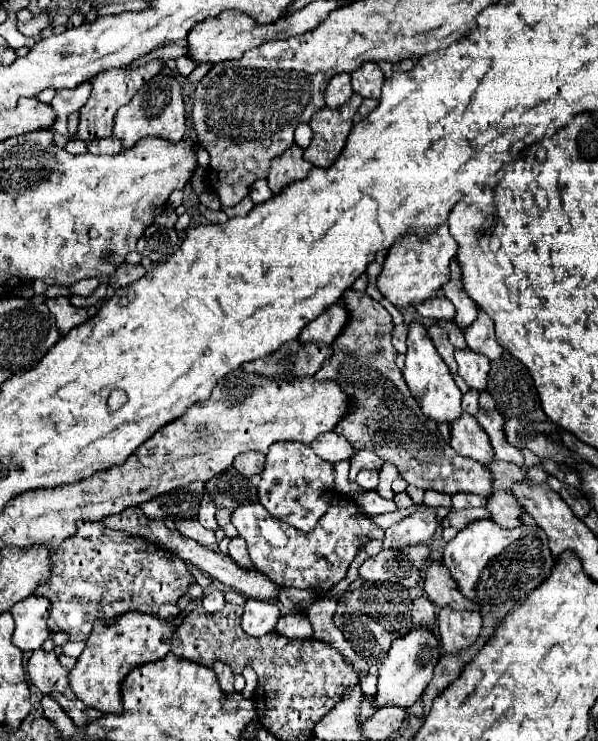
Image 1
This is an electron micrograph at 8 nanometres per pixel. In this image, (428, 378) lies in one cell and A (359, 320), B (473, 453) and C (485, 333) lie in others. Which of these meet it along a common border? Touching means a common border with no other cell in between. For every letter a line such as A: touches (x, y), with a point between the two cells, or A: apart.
A: touches (417, 400)
B: touches (457, 418)
C: apart

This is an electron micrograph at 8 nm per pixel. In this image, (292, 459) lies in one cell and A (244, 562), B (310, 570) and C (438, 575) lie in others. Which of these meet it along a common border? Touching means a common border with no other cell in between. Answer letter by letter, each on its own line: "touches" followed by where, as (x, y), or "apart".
A: apart
B: touches (290, 524)
C: apart

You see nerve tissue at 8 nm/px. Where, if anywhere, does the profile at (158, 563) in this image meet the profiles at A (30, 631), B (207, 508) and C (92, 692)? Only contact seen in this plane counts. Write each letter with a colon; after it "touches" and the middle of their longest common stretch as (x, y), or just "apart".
A: touches (49, 609)
B: apart
C: touches (124, 615)

